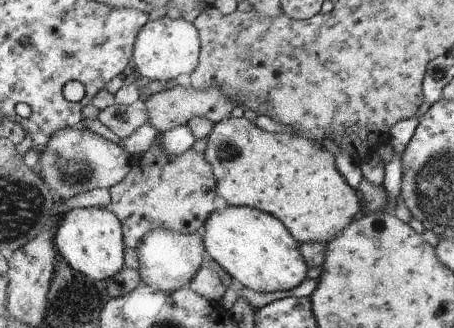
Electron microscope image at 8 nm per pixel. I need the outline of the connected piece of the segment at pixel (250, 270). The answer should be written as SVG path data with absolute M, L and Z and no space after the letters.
M227 206L215 210L204 223L205 232L202 235L204 248L212 259L217 261L230 277L240 281L243 287L259 291L259 293L274 293L287 291L300 285L306 279L308 265L300 251L300 245L290 235L290 230L278 217L249 206Z

